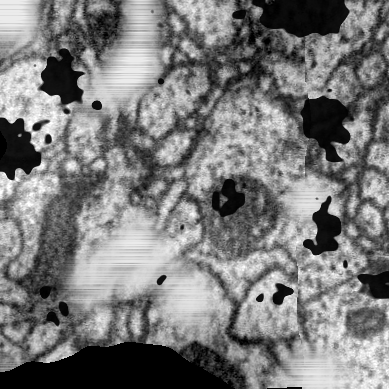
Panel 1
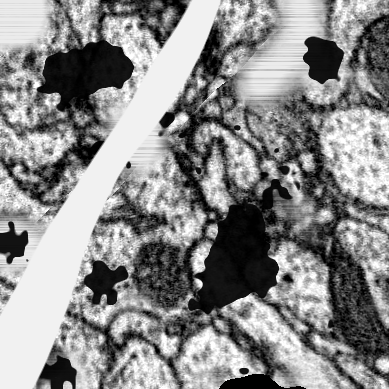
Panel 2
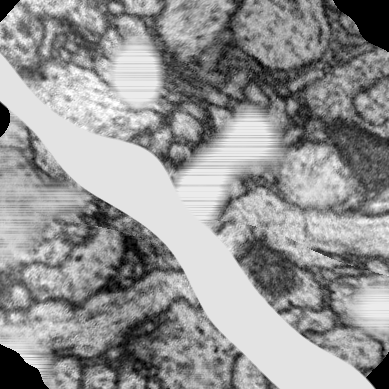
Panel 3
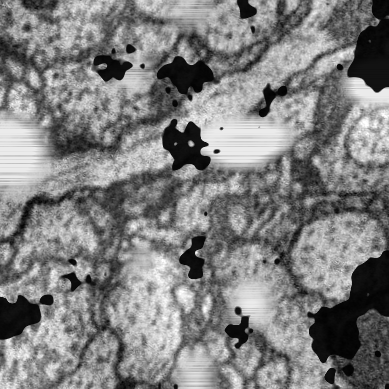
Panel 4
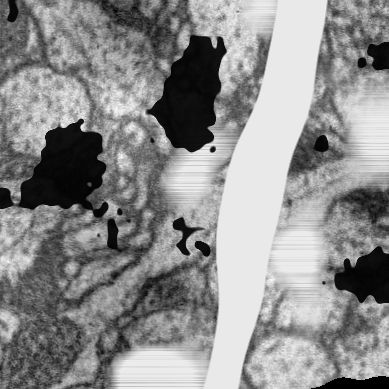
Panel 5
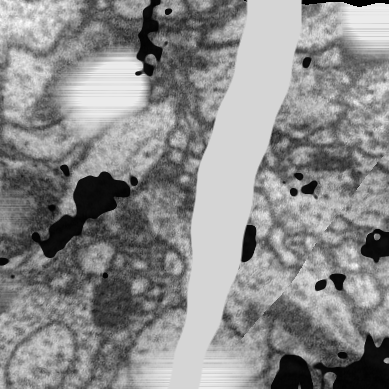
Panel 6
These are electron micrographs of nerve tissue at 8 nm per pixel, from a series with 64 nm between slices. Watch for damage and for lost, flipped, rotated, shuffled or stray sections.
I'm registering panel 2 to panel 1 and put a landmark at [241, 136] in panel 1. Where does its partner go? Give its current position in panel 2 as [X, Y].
[152, 191]

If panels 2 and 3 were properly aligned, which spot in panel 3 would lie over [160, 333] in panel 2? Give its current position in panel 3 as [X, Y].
[308, 313]

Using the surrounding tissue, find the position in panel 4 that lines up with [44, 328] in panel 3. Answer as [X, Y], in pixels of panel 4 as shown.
[6, 214]

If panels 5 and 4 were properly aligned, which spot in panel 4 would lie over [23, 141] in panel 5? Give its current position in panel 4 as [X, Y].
[366, 229]

